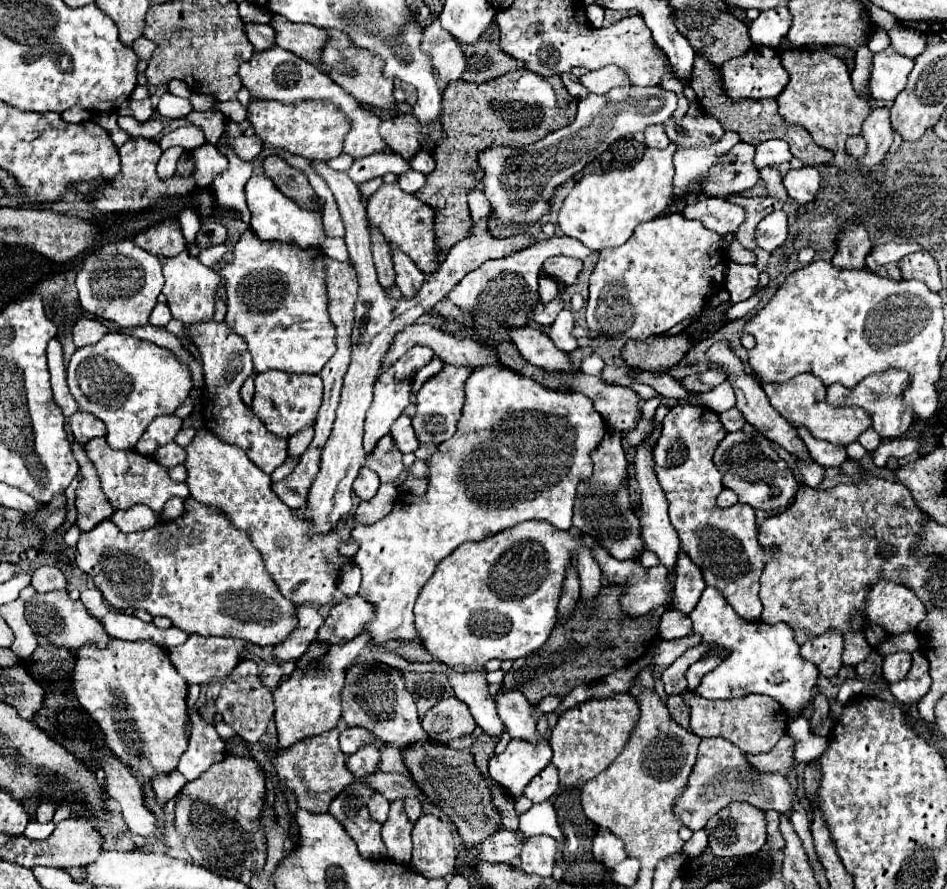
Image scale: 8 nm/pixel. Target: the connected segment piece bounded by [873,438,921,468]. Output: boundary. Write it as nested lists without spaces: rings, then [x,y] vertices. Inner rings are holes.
[[[895,438],[895,440],[885,440],[877,450],[875,450],[875,466],[883,468],[887,464],[887,458],[889,456],[895,456],[895,458],[903,458],[903,456],[909,456],[913,452],[919,452],[921,448],[921,440],[919,438]]]

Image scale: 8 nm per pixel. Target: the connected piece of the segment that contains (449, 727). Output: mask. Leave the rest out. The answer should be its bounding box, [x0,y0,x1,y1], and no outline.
[421,698,477,744]

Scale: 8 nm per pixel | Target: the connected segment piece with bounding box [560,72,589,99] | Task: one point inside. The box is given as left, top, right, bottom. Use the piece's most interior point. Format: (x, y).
(576, 89)

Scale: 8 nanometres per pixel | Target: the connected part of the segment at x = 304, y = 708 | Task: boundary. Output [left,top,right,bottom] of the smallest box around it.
[275,632,369,750]

